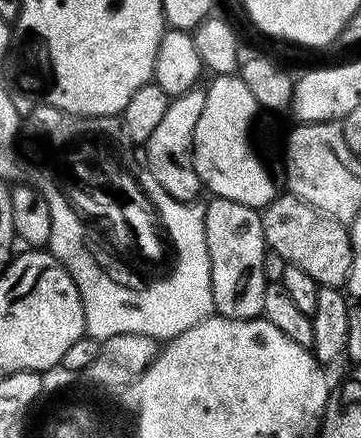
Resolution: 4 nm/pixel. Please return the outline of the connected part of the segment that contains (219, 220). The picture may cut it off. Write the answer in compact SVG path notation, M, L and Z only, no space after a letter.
M212 197L211 203L206 203L203 215L205 216L205 240L206 250L209 252L210 258L210 282L211 291L213 292L214 311L223 318L227 319L251 319L258 318L262 315L262 301L265 300L265 288L267 287L268 277L265 276L265 262L263 257L268 257L269 251L267 248L267 241L263 239L263 219L260 211L253 206L246 206L245 204L237 204L233 200L225 200L224 198Z

